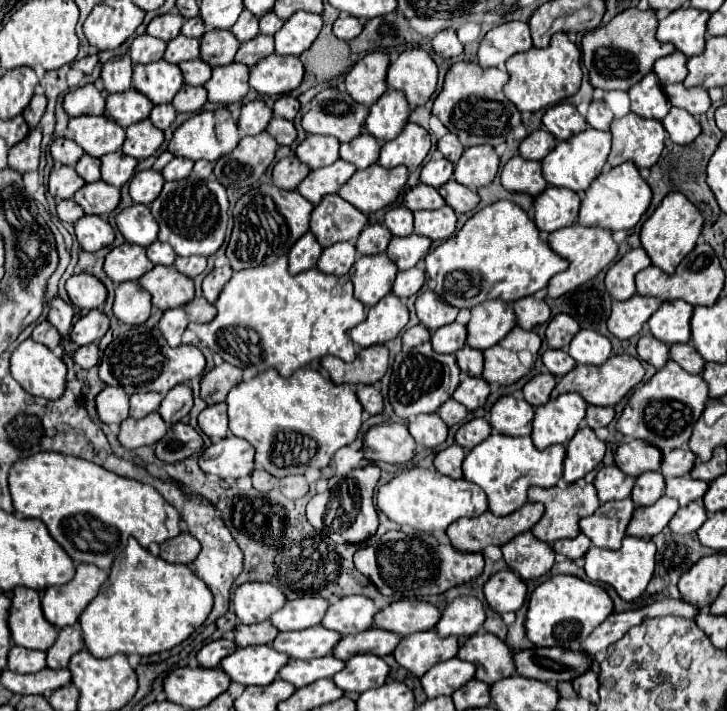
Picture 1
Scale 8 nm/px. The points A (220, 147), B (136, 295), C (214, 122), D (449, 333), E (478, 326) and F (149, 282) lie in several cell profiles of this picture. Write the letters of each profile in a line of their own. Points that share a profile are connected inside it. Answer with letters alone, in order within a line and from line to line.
A C
B
D
E
F

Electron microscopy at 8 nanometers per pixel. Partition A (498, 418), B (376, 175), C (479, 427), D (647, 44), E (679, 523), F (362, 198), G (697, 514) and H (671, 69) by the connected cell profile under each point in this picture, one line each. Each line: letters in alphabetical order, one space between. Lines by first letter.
A
B F
C
D
E G
H

